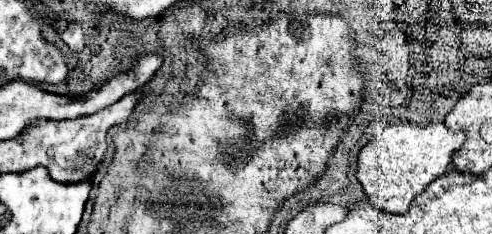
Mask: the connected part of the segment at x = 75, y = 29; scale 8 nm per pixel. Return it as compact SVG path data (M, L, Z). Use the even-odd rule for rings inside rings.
M69 23L67 29L63 31L61 39L63 39L63 41L67 43L67 47L73 49L73 51L81 51L81 49L85 47L85 31L83 31L83 27L81 27L79 23Z

